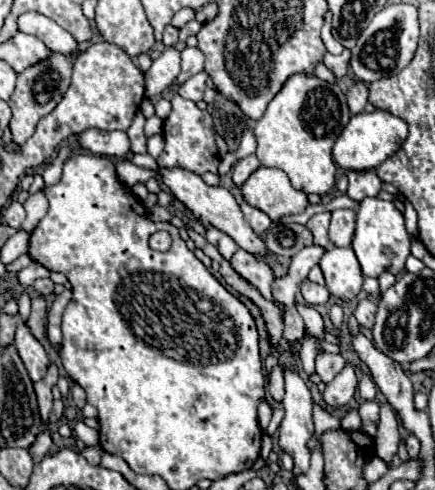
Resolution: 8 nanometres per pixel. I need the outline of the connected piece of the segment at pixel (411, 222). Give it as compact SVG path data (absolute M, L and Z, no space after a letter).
M405 203L405 227L411 235L417 233L417 213L411 203Z

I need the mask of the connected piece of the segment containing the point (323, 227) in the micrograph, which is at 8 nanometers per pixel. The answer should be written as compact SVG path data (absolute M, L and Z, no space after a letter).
M317 213L307 221L307 229L311 229L315 243L323 245L325 249L331 247L331 241L327 237L327 229L329 229L329 221L331 221L331 213Z

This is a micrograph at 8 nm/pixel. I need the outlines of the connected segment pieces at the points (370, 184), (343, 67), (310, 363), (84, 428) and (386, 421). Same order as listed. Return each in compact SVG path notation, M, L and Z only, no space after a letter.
M375 169L347 171L347 177L349 177L347 195L355 201L361 201L363 197L375 197L381 189L381 179L377 177Z
M345 49L339 57L335 57L335 55L331 55L331 53L325 53L325 57L323 57L323 63L335 73L335 77L343 77L343 75L347 75L347 67L349 67L349 57L351 57L351 53Z
M311 335L305 337L305 343L301 345L301 359L303 359L303 369L313 375L315 373L315 355L317 355L317 343L313 341Z
M82 420L76 422L74 432L86 445L97 445L99 443L99 432L88 427Z
M381 403L381 417L375 435L375 455L389 465L391 459L397 455L399 439L401 435L399 435L397 415L389 403Z

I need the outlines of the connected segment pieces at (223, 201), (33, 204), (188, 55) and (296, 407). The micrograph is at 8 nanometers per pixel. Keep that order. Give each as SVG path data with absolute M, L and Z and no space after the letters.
M133 155L131 161L133 161L135 165L145 167L145 169L159 171L161 177L163 177L163 183L171 189L171 193L173 193L179 201L183 201L183 203L193 211L193 215L195 215L199 221L211 223L215 229L227 233L229 237L233 237L233 241L235 241L241 249L245 249L247 253L251 253L251 255L255 255L255 257L267 257L267 255L269 255L269 249L267 249L267 245L265 245L265 239L263 239L261 235L257 235L257 233L251 229L251 225L247 223L245 215L241 213L241 209L239 209L235 197L233 197L225 187L211 187L211 185L205 185L199 175L195 175L195 173L191 173L191 171L185 171L185 169L159 169L157 161L155 161L151 155Z
M41 191L35 193L35 195L29 195L29 199L25 201L25 211L27 211L27 217L25 217L21 227L23 227L23 231L31 233L37 227L37 223L43 219L43 215L47 213L47 199L45 199L45 195Z
M185 47L181 51L181 73L175 79L175 85L181 85L195 73L201 73L205 67L205 55L197 47Z
M287 367L285 371L285 419L279 427L279 445L285 453L293 455L295 469L293 473L305 473L309 469L309 449L305 447L309 437L313 435L313 419L311 419L311 407L313 399L305 385L305 381L299 377L297 371Z

